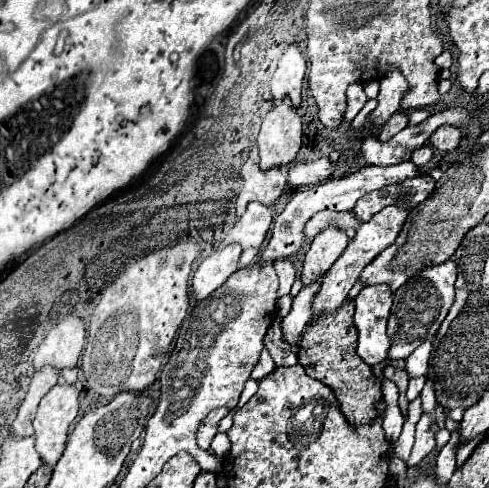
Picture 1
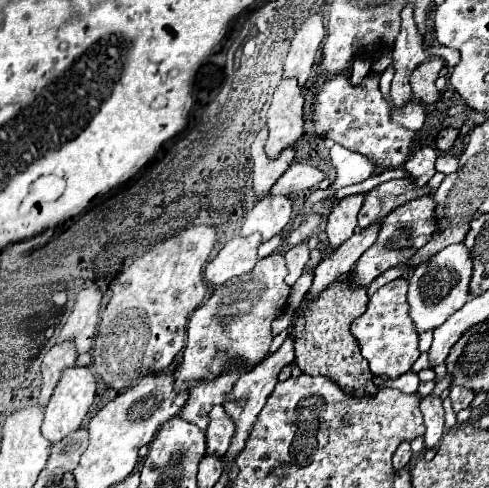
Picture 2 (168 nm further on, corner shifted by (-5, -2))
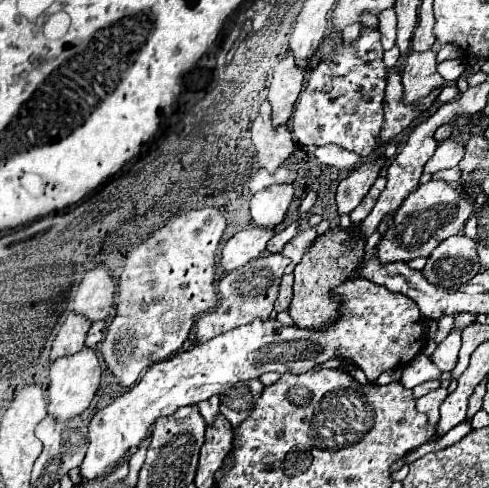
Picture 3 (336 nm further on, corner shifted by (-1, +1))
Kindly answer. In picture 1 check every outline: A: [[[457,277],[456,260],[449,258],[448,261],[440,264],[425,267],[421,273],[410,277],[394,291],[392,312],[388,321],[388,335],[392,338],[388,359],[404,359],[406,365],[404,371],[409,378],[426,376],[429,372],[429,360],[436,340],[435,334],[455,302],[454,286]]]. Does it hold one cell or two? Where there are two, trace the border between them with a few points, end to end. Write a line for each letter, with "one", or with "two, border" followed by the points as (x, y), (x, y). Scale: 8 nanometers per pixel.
A: two, border (434, 335), (431, 334), (427, 337), (404, 359)

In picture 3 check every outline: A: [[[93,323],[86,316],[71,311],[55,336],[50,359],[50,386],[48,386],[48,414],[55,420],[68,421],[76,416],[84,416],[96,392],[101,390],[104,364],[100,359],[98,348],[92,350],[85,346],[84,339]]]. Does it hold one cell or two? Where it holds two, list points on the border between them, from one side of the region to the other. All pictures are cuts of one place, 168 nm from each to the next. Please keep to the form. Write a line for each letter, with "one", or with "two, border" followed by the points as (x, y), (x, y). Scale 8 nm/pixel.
A: two, border (84, 347), (70, 355), (62, 355), (53, 360)

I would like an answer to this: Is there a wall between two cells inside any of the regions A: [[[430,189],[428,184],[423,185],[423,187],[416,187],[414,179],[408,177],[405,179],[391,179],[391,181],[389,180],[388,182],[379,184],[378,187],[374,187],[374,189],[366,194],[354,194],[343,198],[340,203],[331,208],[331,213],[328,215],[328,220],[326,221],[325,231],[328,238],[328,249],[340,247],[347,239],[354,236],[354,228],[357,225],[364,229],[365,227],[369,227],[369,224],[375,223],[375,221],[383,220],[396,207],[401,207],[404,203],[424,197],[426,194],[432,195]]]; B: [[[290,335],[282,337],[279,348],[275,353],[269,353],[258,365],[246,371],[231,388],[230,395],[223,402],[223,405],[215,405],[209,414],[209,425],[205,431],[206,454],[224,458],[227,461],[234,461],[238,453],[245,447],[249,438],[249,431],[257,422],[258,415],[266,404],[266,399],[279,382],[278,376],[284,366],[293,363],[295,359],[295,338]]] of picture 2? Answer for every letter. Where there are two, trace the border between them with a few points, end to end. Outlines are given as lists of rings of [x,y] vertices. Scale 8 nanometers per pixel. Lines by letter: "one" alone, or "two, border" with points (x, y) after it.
A: two, border (365, 194), (356, 215), (357, 224)
B: two, border (223, 405), (223, 409), (233, 420), (234, 424), (229, 447), (223, 456)

